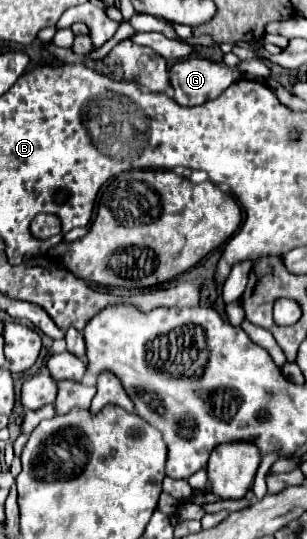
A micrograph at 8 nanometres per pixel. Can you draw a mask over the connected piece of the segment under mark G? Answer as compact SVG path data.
M202 58L180 60L170 70L170 84L180 106L200 106L210 98L218 98L218 94L240 78L238 70Z

